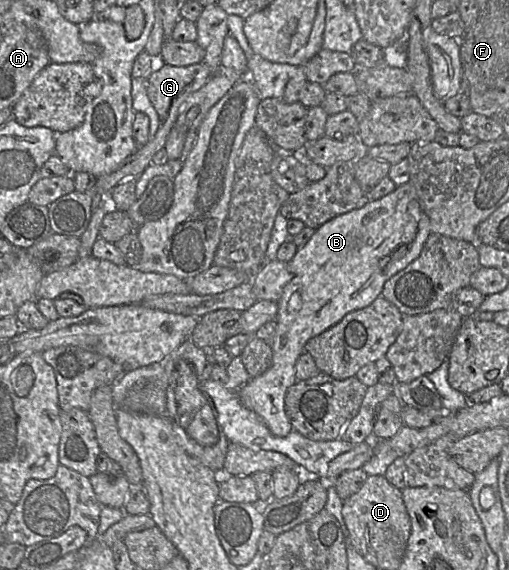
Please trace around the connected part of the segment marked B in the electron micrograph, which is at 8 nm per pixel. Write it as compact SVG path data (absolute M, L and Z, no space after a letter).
M407 182L382 198L325 222L303 247L297 248L294 257L286 263L292 279L276 301L276 327L268 343L272 350L272 364L263 374L250 378L238 391L243 406L256 413L273 435L282 438L293 431L285 413L285 395L287 389L297 381L295 364L304 352L306 342L338 323L347 313L362 309L381 296L385 282L418 258L430 234L429 218L414 186Z

